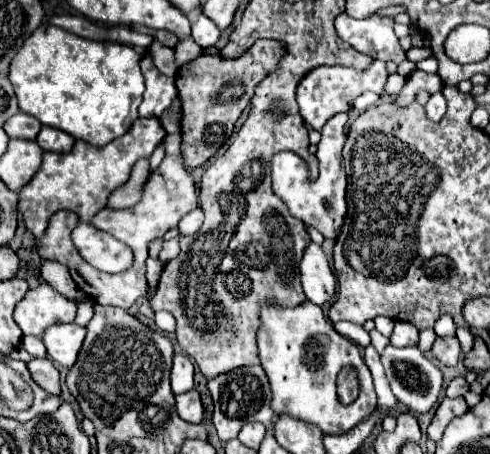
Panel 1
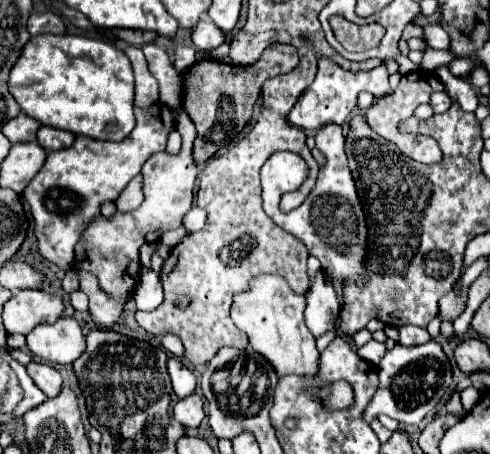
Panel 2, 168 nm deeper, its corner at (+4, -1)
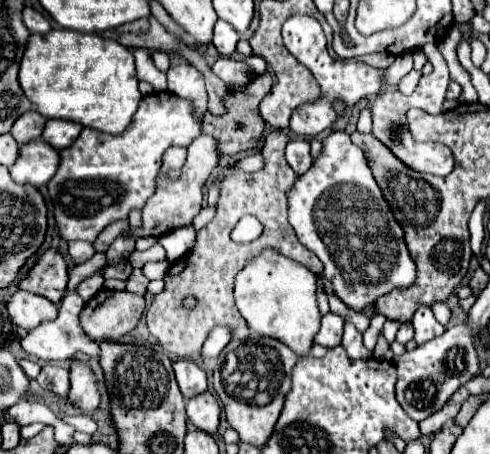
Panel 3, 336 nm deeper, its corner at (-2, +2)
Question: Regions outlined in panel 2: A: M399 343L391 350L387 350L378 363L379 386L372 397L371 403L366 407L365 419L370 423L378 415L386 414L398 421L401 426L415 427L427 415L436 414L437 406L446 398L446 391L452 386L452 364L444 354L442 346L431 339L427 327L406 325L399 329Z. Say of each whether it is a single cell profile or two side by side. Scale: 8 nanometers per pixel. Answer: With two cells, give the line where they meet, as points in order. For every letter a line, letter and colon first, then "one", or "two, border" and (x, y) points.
A: two, border (431, 339), (417, 345), (401, 345), (399, 342)

